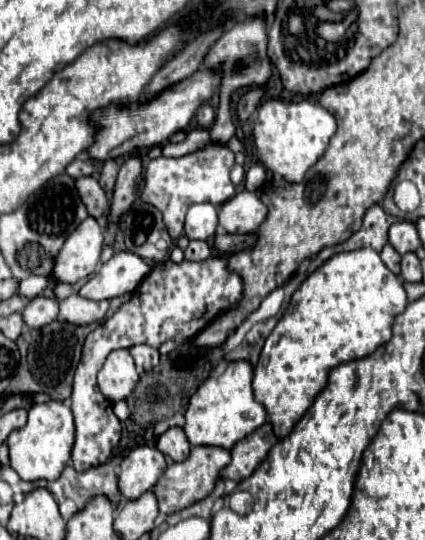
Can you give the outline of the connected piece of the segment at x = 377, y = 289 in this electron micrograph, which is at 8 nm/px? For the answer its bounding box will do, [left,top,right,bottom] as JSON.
[254,248,408,438]

